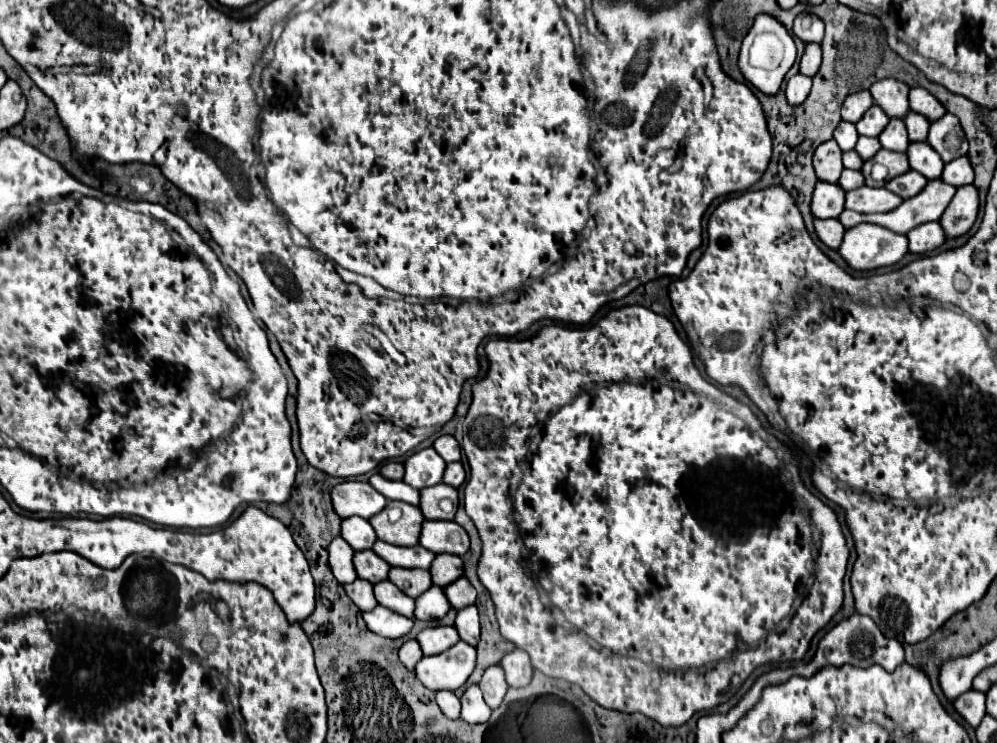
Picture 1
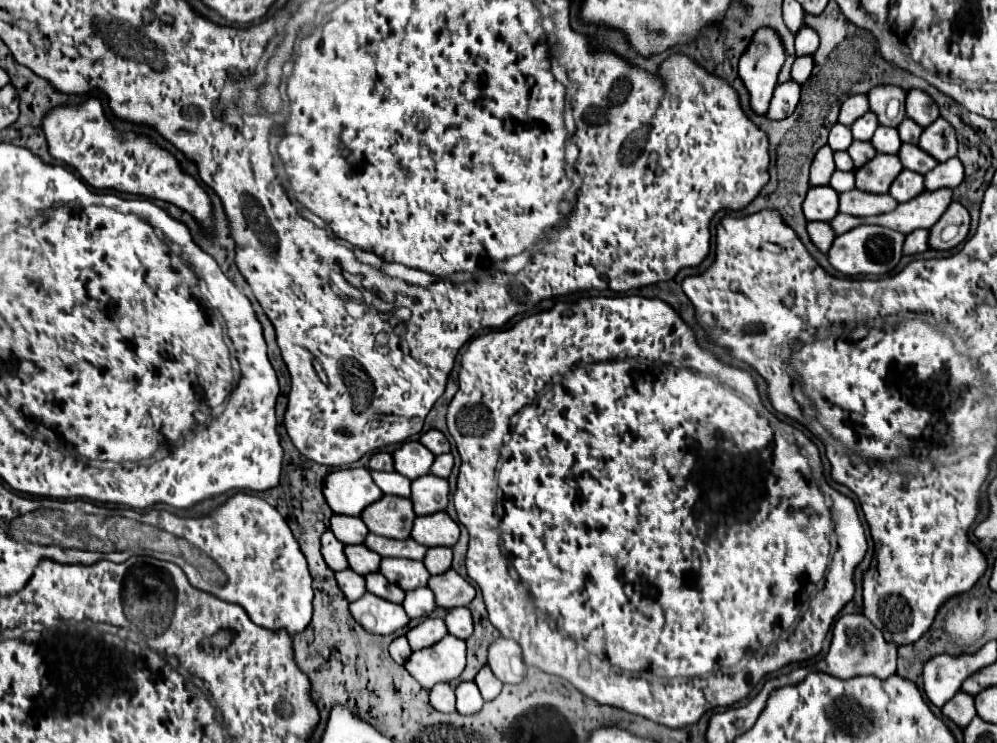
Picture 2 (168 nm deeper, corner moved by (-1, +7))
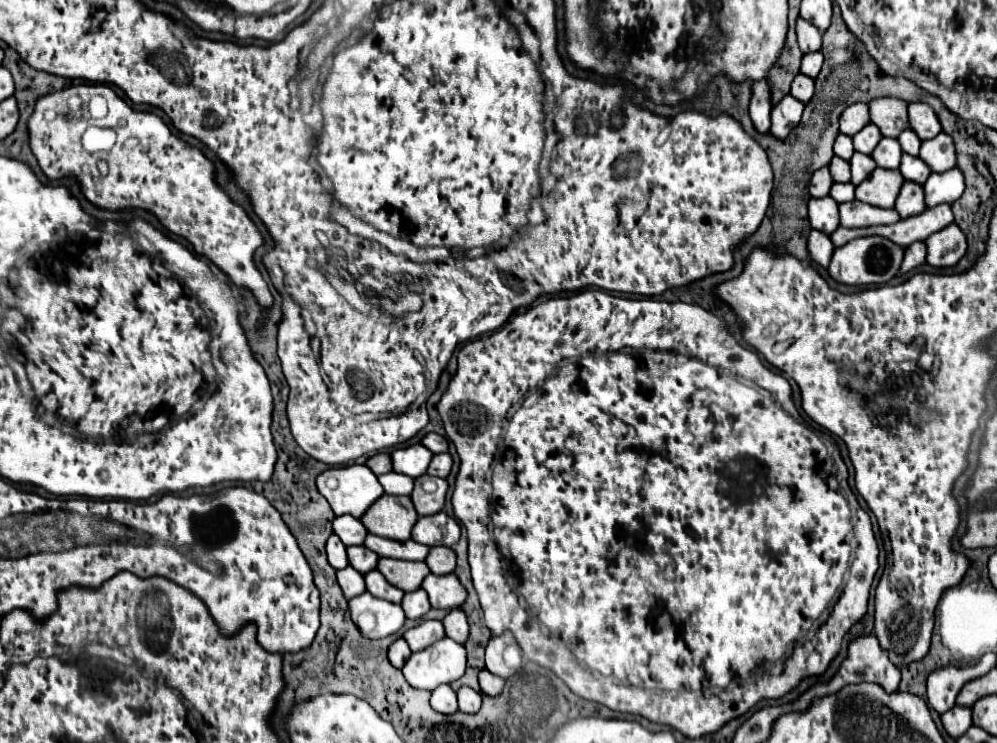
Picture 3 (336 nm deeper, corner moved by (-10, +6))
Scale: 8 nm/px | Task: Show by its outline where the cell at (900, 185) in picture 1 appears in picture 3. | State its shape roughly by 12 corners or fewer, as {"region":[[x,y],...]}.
{"region":[[904,181],[896,199],[902,219],[926,209],[920,183]]}

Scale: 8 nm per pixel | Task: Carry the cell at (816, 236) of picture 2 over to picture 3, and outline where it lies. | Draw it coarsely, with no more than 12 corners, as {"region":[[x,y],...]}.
{"region":[[812,231],[808,251],[816,263],[828,267],[834,245],[826,233]]}

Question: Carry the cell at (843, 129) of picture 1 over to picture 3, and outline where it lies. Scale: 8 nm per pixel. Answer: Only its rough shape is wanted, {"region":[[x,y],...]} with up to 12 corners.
{"region":[[838,135],[834,155],[850,159],[854,155],[852,137]]}

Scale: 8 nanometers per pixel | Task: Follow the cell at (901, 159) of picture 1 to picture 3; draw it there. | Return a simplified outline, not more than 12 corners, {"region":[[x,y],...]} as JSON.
{"region":[[878,167],[856,187],[856,199],[894,207],[904,179]]}

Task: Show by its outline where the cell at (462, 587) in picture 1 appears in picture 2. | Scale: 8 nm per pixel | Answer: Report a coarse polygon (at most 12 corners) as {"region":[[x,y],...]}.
{"region":[[455,570],[431,576],[435,604],[469,606],[475,588]]}

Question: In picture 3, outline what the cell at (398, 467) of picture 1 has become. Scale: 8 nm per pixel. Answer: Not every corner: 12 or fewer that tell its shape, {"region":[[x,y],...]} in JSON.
{"region":[[376,453],[366,463],[376,475],[392,471],[388,453]]}

